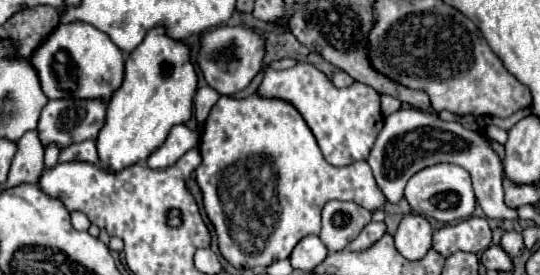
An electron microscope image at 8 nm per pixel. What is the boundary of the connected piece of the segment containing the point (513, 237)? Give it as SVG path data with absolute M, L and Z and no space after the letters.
M506 232L502 236L502 242L500 246L506 250L508 256L520 256L522 250L524 250L524 240L522 240L522 234L520 232Z

